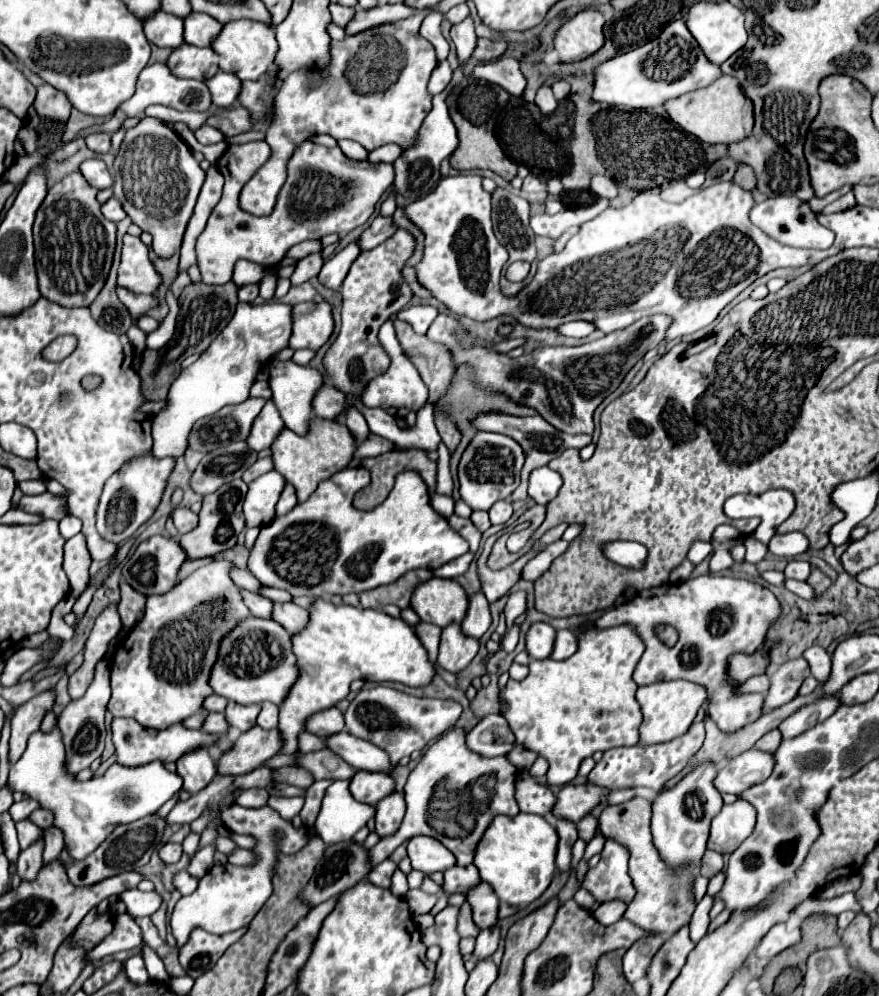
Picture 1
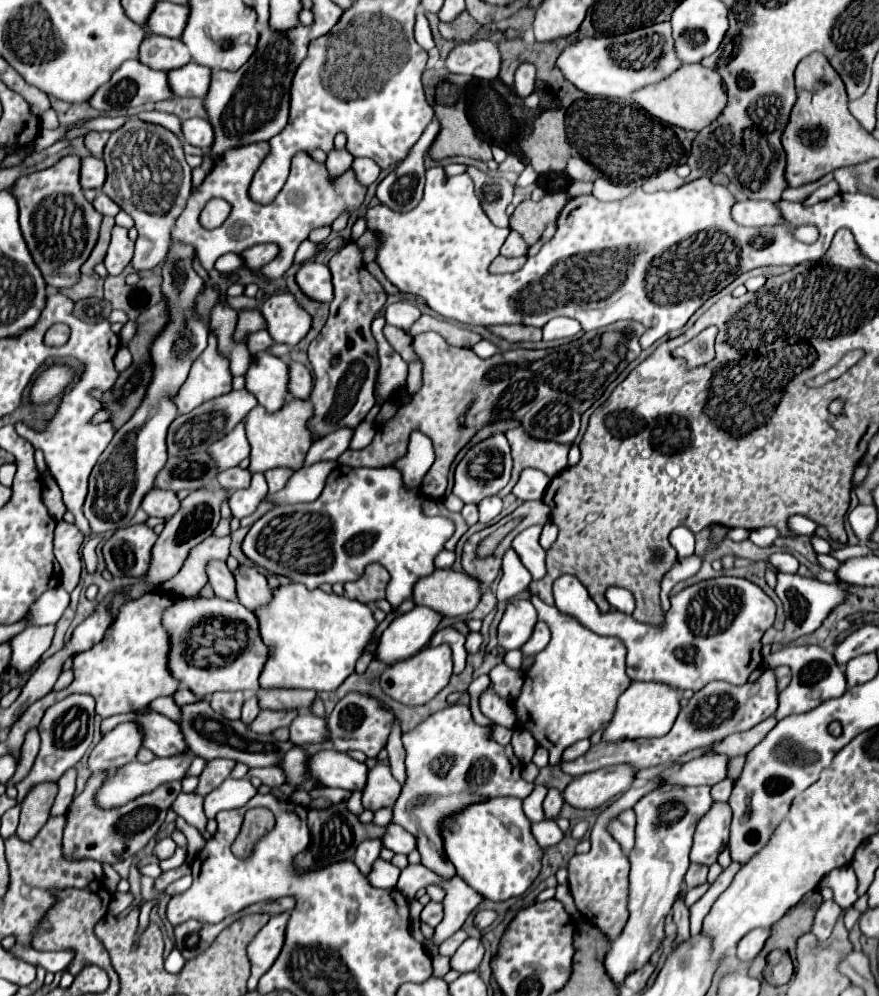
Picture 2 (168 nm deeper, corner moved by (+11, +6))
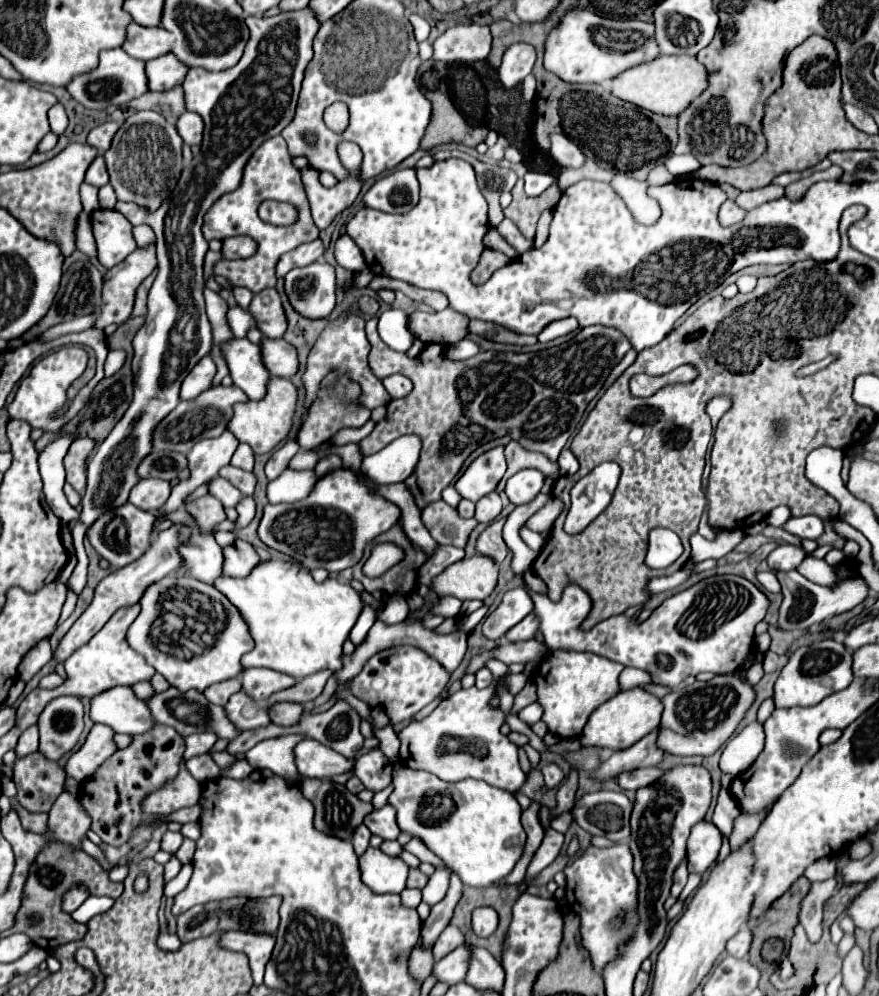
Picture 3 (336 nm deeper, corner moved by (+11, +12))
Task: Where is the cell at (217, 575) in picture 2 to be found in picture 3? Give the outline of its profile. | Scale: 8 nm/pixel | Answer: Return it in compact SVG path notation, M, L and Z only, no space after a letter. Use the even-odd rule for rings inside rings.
M194 532L190 540L178 548L178 552L182 556L182 564L192 578L212 584L212 580L222 574L224 556L212 534Z

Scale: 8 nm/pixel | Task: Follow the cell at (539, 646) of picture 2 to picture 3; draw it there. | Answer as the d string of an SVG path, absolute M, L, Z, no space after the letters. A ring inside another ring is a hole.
M528 614L524 620L520 620L516 626L512 626L506 634L504 640L508 642L518 642L518 640L530 640L534 636L534 632L538 630L540 622L536 620L536 614Z

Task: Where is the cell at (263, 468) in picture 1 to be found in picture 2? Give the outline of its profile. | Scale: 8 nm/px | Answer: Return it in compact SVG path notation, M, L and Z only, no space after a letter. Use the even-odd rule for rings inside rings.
M228 468L218 474L218 482L226 490L238 490L238 488L248 488L250 486L250 470L248 468Z

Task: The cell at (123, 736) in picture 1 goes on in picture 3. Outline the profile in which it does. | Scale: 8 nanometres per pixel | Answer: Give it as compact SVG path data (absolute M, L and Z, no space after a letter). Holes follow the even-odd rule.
M94 724L92 730L86 736L86 742L78 752L74 752L64 770L68 778L74 778L78 782L84 782L88 776L94 774L94 770L108 758L112 752L116 752L116 746L112 742L114 732L110 728L104 728L104 724Z

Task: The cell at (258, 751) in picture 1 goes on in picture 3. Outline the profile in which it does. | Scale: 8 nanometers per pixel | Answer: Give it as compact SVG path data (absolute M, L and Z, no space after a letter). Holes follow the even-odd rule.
M322 670L322 672L316 672L312 676L306 676L306 678L298 680L294 686L272 694L268 698L268 702L266 702L266 706L272 706L274 702L280 702L280 700L284 700L284 702L298 702L298 704L310 702L316 696L320 696L320 692L322 692L322 688L324 688L324 684L326 684L326 680L330 676L332 674L328 670Z

